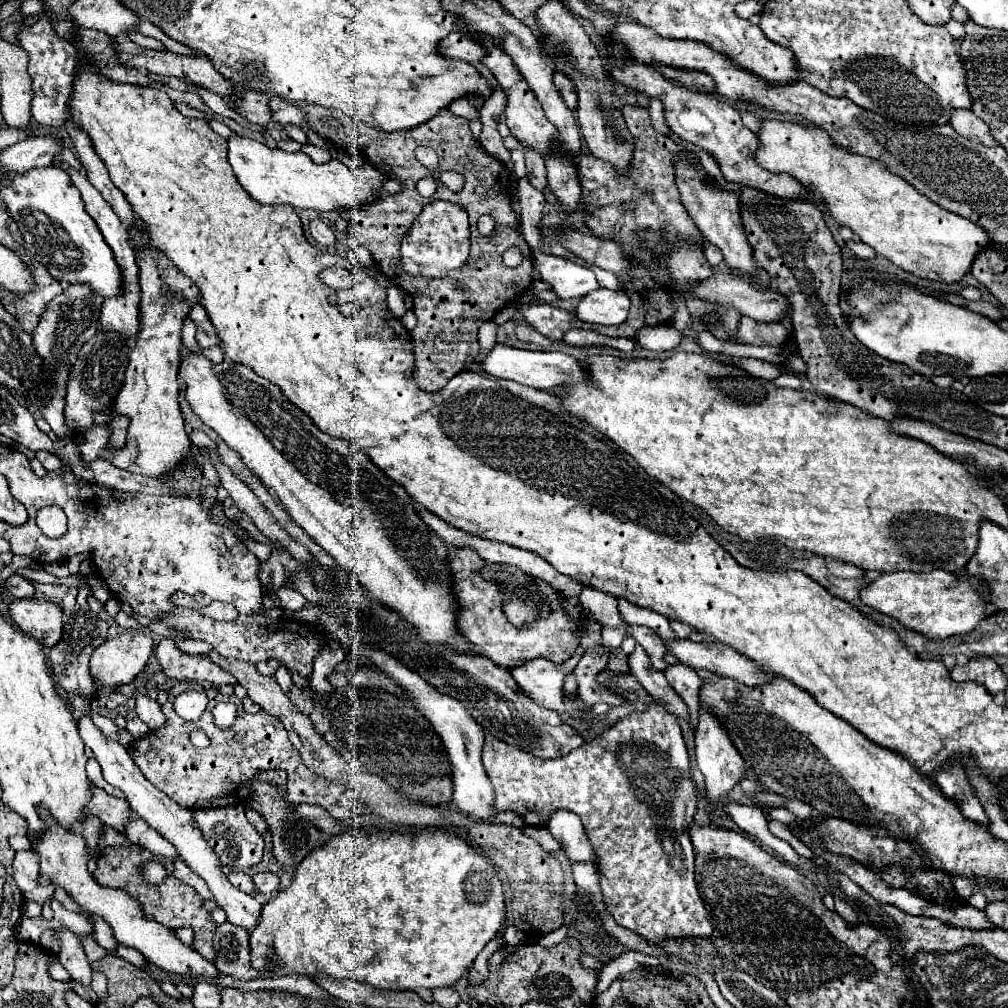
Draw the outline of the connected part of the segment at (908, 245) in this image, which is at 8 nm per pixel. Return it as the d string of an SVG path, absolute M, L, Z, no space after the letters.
M762 120L760 124L760 146L756 150L756 164L762 168L780 174L786 172L794 176L806 190L818 192L820 198L824 200L828 214L840 224L840 226L850 226L856 236L860 236L862 242L870 244L878 254L886 256L890 262L900 266L902 270L918 276L918 278L928 278L928 280L938 280L938 282L958 282L968 274L974 256L990 244L988 234L972 224L970 220L964 220L958 214L952 214L938 204L934 204L930 198L922 196L912 184L906 184L900 176L894 176L886 168L886 164L880 164L878 160L860 156L850 152L850 148L836 146L832 138L828 136L826 130L812 126L812 124L802 124L802 122L780 122L780 120Z

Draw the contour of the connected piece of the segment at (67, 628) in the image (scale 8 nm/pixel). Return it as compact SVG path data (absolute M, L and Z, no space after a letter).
M78 596L72 614L64 622L64 632L62 632L60 642L48 654L50 674L52 674L52 678L56 674L56 686L60 690L74 692L74 694L80 694L88 700L94 700L94 692L92 692L94 686L88 676L88 662L90 662L94 648L98 648L98 644L102 644L106 638L108 638L108 622L98 618L96 614L92 614L92 610L86 604L86 598Z

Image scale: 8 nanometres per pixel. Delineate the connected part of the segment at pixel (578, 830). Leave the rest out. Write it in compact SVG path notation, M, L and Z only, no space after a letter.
M556 810L550 816L548 830L560 842L562 850L570 858L570 862L594 862L594 850L586 838L582 822L576 814L568 810Z

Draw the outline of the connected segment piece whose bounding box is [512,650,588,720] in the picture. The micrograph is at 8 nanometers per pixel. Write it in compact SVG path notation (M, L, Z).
M578 650L566 664L554 664L546 658L530 660L518 668L512 670L514 680L518 686L540 706L556 710L560 714L572 716L572 718L588 718L588 710L582 708L580 700L576 700L572 706L562 704L562 684L564 684L564 672L572 672L578 664L582 654Z

